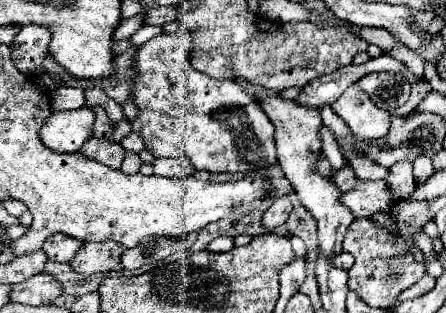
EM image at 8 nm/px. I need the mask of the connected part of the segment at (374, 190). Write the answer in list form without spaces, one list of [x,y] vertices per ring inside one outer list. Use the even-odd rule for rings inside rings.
[[[359,179],[351,191],[341,195],[341,203],[353,211],[353,217],[371,217],[373,213],[389,211],[395,201],[389,197],[385,181]]]

